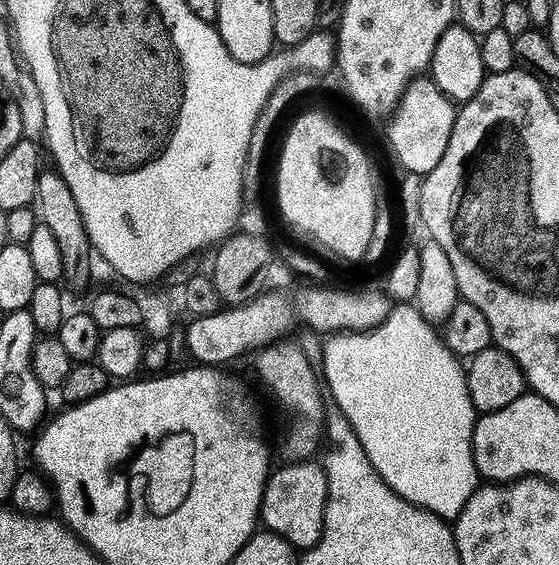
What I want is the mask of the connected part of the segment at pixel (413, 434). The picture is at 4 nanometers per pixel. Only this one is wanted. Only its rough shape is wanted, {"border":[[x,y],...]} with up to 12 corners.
{"border":[[417,306],[320,371],[379,477],[452,521],[480,483],[463,360]]}

